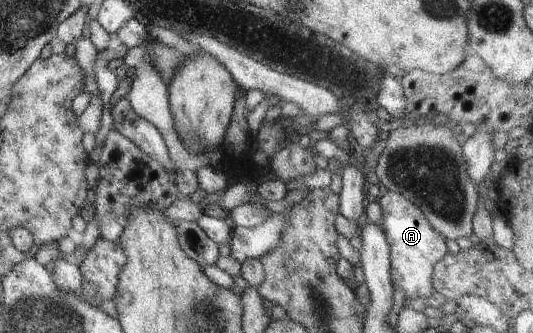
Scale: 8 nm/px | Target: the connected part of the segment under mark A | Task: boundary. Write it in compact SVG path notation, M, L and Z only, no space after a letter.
M388 191L379 196L381 226L390 244L392 285L406 293L406 299L429 298L434 292L432 273L434 264L446 255L447 239L432 227L423 211L402 194Z

